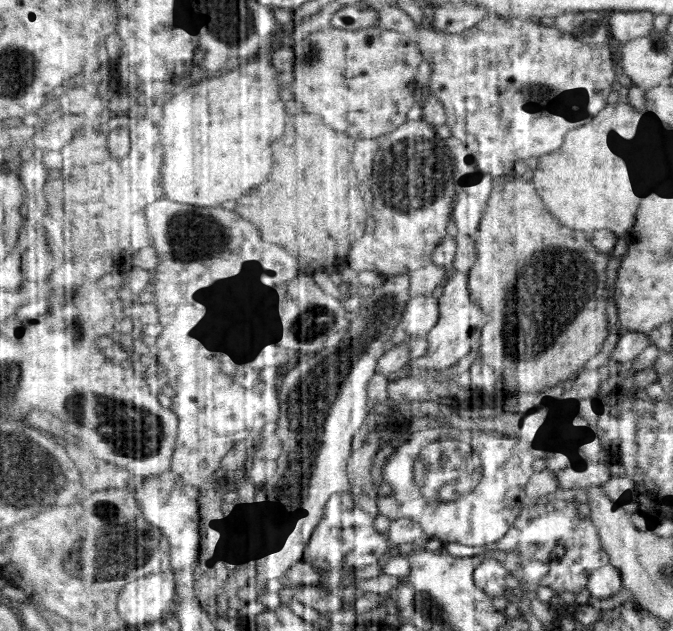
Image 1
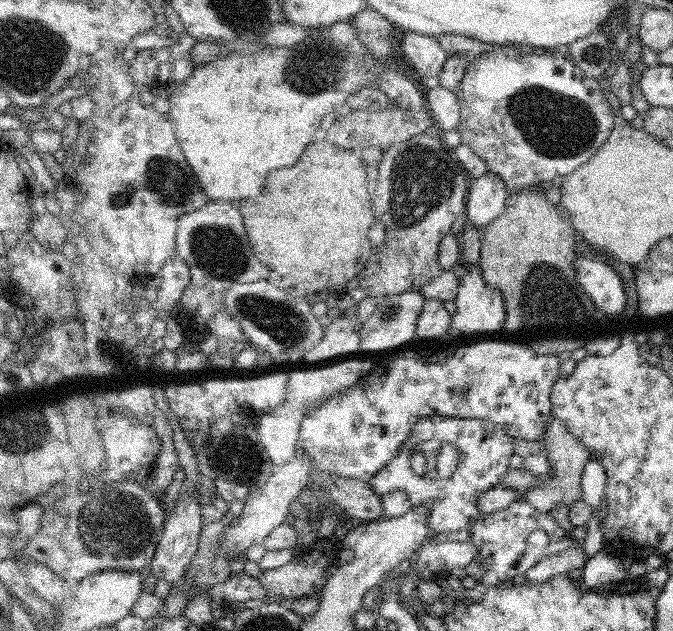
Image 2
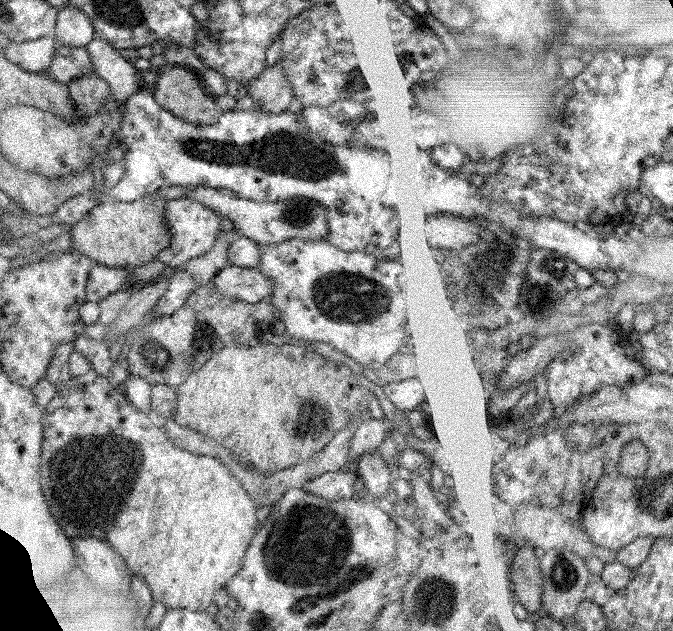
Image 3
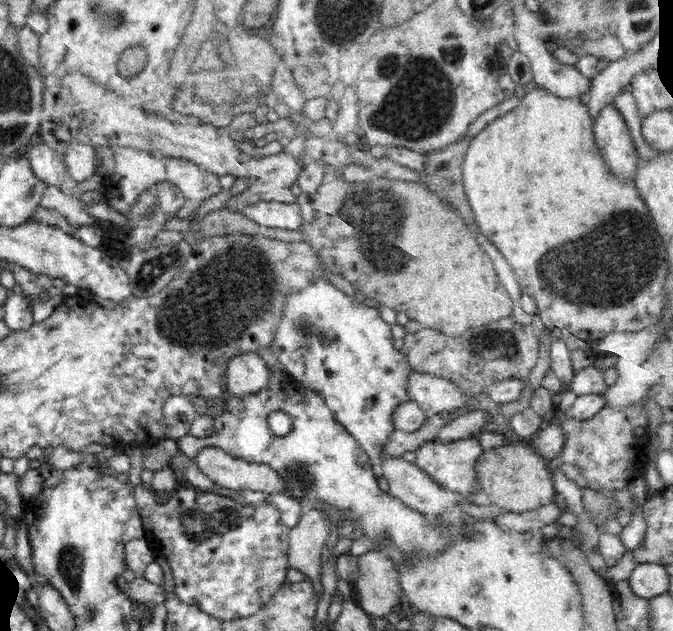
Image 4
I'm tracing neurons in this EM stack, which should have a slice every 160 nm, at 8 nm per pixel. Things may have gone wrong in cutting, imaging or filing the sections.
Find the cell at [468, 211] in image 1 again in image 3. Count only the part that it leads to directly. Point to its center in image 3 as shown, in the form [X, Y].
[102, 280]

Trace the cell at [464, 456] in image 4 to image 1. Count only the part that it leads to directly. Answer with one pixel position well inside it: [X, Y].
[463, 321]

